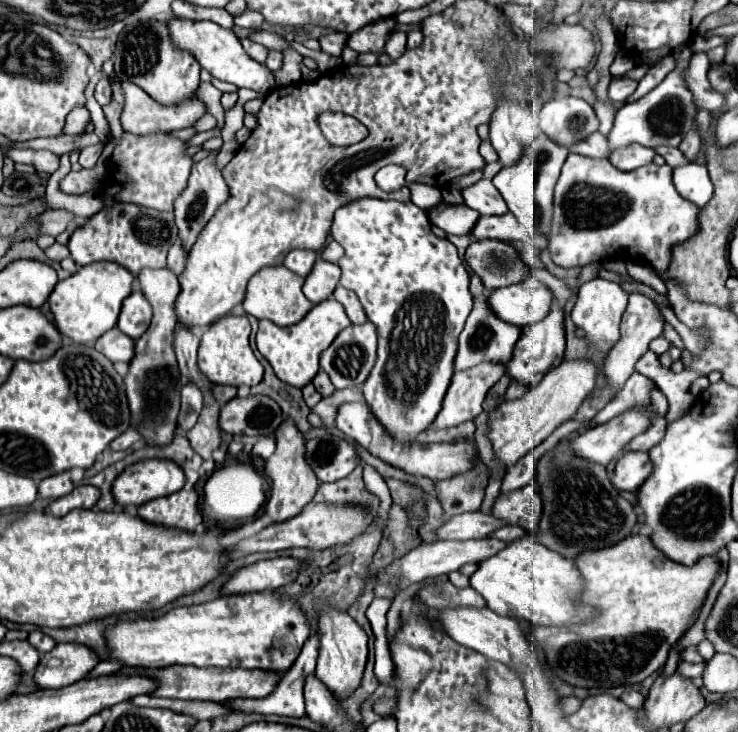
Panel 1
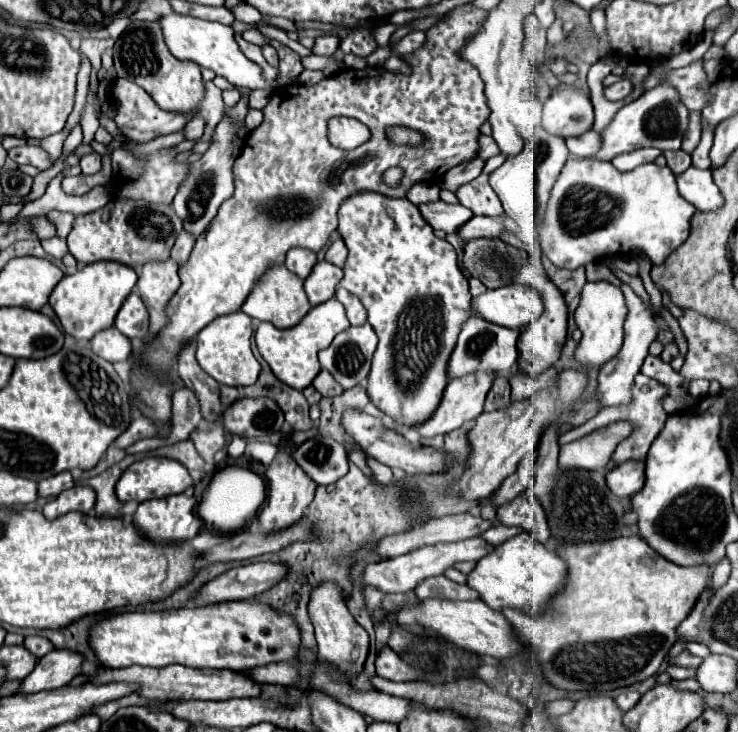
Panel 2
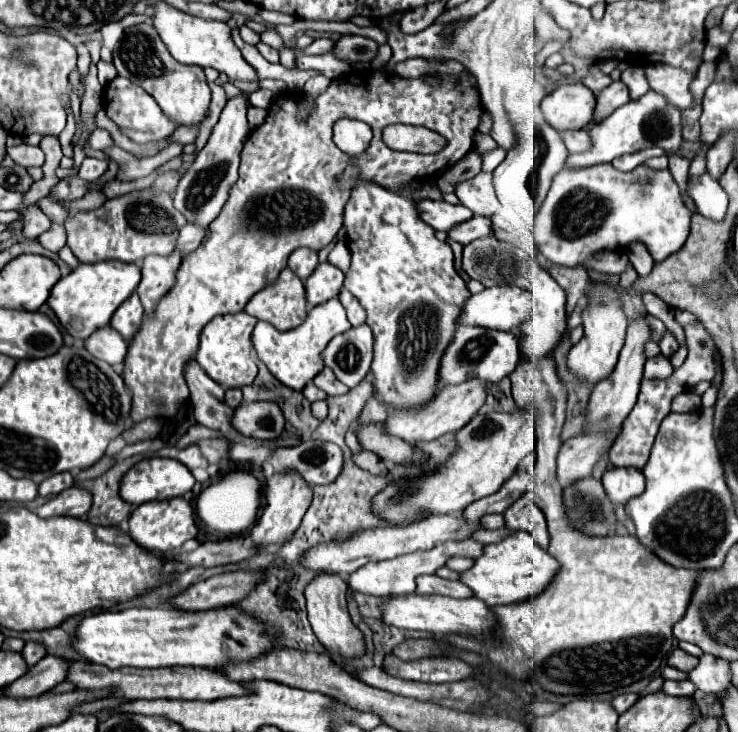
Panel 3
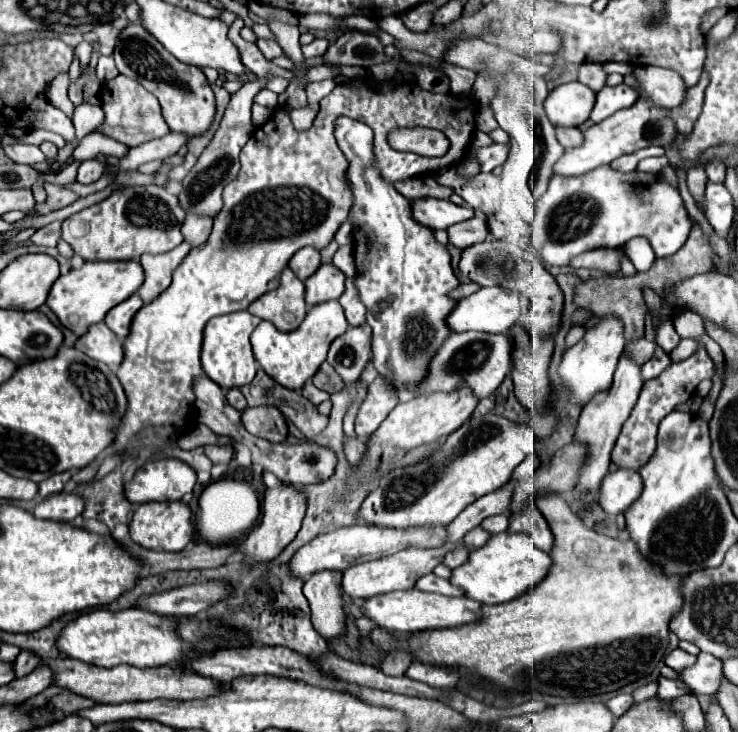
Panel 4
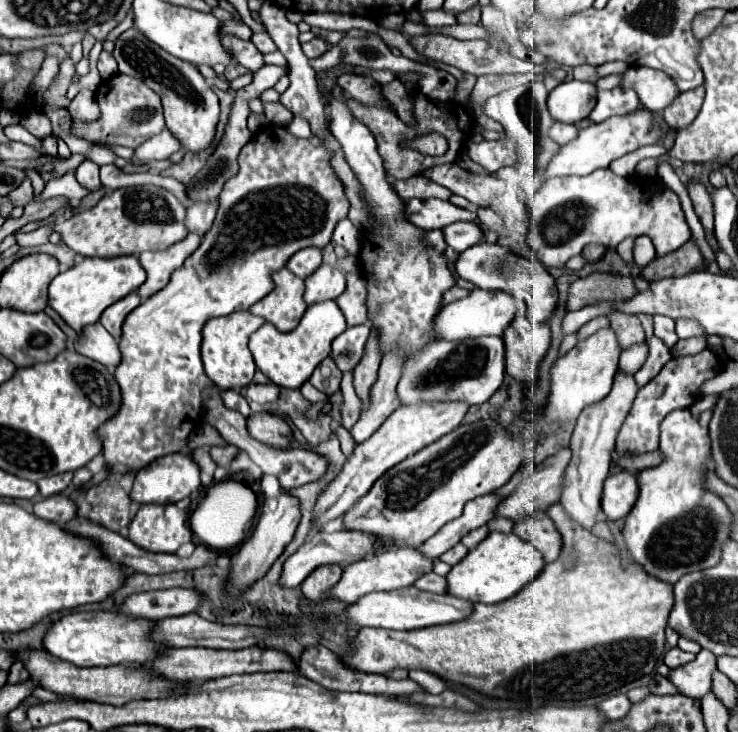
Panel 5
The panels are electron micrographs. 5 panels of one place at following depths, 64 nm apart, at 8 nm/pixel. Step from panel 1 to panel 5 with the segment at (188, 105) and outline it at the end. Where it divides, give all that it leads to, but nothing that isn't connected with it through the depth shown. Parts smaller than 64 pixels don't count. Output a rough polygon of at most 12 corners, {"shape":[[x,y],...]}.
{"shape":[[116,74],[98,120],[72,120],[92,144],[138,148],[164,130],[160,96]]}

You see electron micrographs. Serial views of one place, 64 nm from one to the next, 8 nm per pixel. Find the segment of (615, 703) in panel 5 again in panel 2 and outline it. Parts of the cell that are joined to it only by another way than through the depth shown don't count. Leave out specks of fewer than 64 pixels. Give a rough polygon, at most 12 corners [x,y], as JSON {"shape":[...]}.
{"shape":[[638,692],[620,694],[616,704],[622,712],[628,712],[640,700]]}

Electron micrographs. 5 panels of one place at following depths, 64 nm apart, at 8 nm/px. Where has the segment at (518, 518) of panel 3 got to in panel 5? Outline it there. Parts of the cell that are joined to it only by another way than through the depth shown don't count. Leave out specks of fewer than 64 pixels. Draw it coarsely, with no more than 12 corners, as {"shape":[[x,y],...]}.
{"shape":[[548,514],[514,524],[512,532],[554,562],[562,536]]}

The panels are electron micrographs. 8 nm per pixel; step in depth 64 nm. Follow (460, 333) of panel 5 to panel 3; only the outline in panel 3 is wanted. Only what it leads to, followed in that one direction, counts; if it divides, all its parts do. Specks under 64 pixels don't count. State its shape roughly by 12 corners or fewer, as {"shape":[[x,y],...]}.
{"shape":[[492,286],[458,324],[508,332],[530,316],[530,292]]}

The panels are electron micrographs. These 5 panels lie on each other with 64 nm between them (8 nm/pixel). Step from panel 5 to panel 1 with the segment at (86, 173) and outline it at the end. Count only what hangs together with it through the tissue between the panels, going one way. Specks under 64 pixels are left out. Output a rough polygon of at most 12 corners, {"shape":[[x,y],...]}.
{"shape":[[104,144],[84,148],[80,166],[94,168]]}

